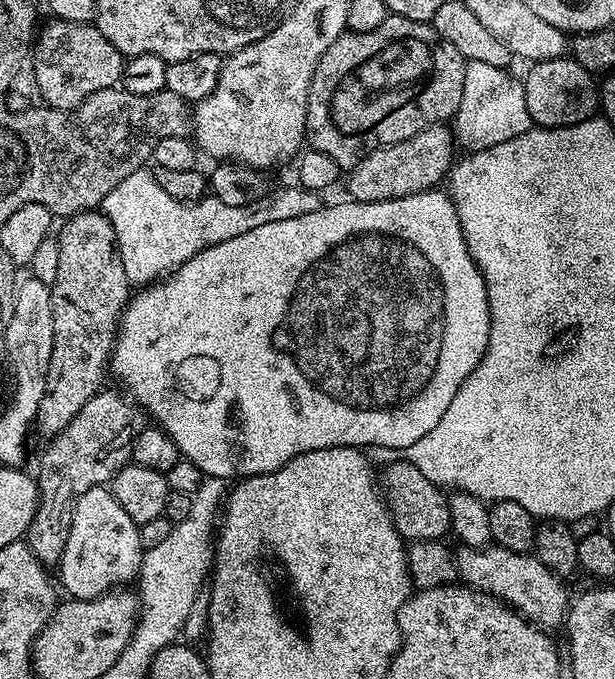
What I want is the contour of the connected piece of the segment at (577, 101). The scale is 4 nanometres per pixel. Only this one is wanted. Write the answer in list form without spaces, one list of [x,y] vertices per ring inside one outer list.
[[[567,55],[559,56],[558,58],[554,58],[553,60],[537,60],[535,63],[531,65],[532,68],[528,73],[522,76],[523,86],[525,90],[525,100],[526,107],[529,110],[530,118],[532,119],[533,125],[538,128],[569,128],[571,124],[581,124],[583,120],[591,120],[593,117],[597,115],[598,112],[598,80],[595,75],[591,72],[587,72],[582,65]]]

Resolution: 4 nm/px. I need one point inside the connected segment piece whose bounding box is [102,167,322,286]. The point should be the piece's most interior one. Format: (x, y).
(155, 234)

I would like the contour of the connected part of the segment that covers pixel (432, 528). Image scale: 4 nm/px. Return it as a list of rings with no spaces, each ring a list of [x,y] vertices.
[[[403,458],[388,464],[382,472],[382,495],[392,513],[392,521],[405,541],[444,540],[452,531],[449,497],[440,485],[430,482],[418,466]]]

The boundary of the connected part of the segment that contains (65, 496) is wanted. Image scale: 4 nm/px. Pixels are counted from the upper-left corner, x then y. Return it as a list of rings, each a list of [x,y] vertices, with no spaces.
[[[101,390],[97,392],[74,418],[70,418],[67,426],[57,436],[47,441],[48,449],[40,456],[40,476],[35,477],[36,485],[40,488],[38,510],[34,514],[34,522],[30,522],[26,543],[28,549],[41,560],[45,566],[59,565],[62,550],[66,550],[66,538],[70,534],[70,522],[74,514],[76,500],[86,494],[91,488],[105,487],[111,481],[112,475],[122,470],[132,458],[132,443],[146,424],[146,413],[135,400],[127,395],[115,396],[112,392]]]

